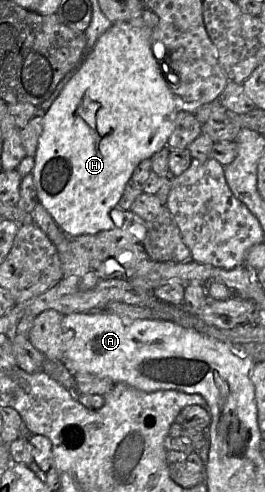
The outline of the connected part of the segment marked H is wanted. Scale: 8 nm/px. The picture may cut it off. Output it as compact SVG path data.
M127 22L113 23L96 41L79 71L65 85L57 99L46 111L44 128L39 137L35 166L32 174L38 194L38 202L50 213L60 229L68 236L95 234L100 231L111 230L115 224L110 212L118 206L125 186L132 176L136 166L144 159L151 158L156 152L167 146L168 139L175 127L175 120L180 110L181 98L175 95L157 60L152 44L152 31L148 27L136 27Z

